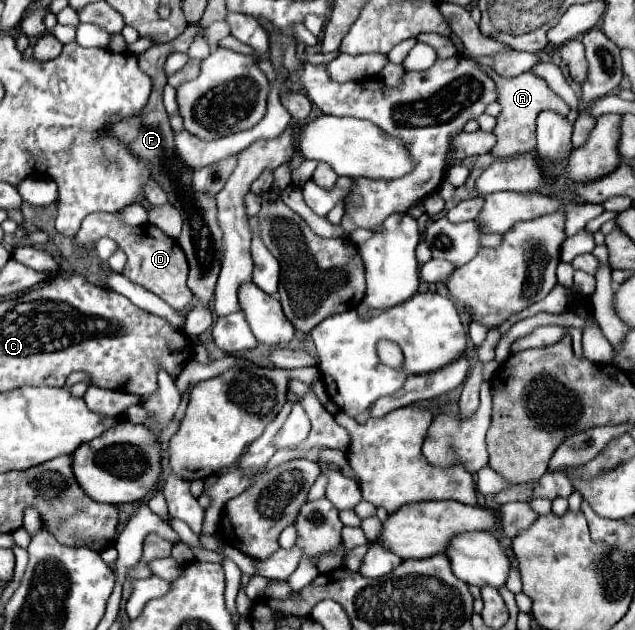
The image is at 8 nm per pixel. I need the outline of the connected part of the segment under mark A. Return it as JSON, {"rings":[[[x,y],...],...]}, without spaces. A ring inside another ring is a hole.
{"rings":[[[526,71],[518,77],[512,77],[512,79],[504,79],[504,77],[498,77],[498,75],[490,75],[490,77],[496,83],[498,103],[502,105],[502,111],[496,117],[498,123],[494,127],[498,143],[492,149],[492,155],[496,155],[500,159],[532,153],[536,149],[536,117],[538,117],[540,111],[550,109],[550,111],[556,111],[560,115],[570,113],[568,103],[560,95],[556,95],[542,77],[534,75],[532,71]]]}

